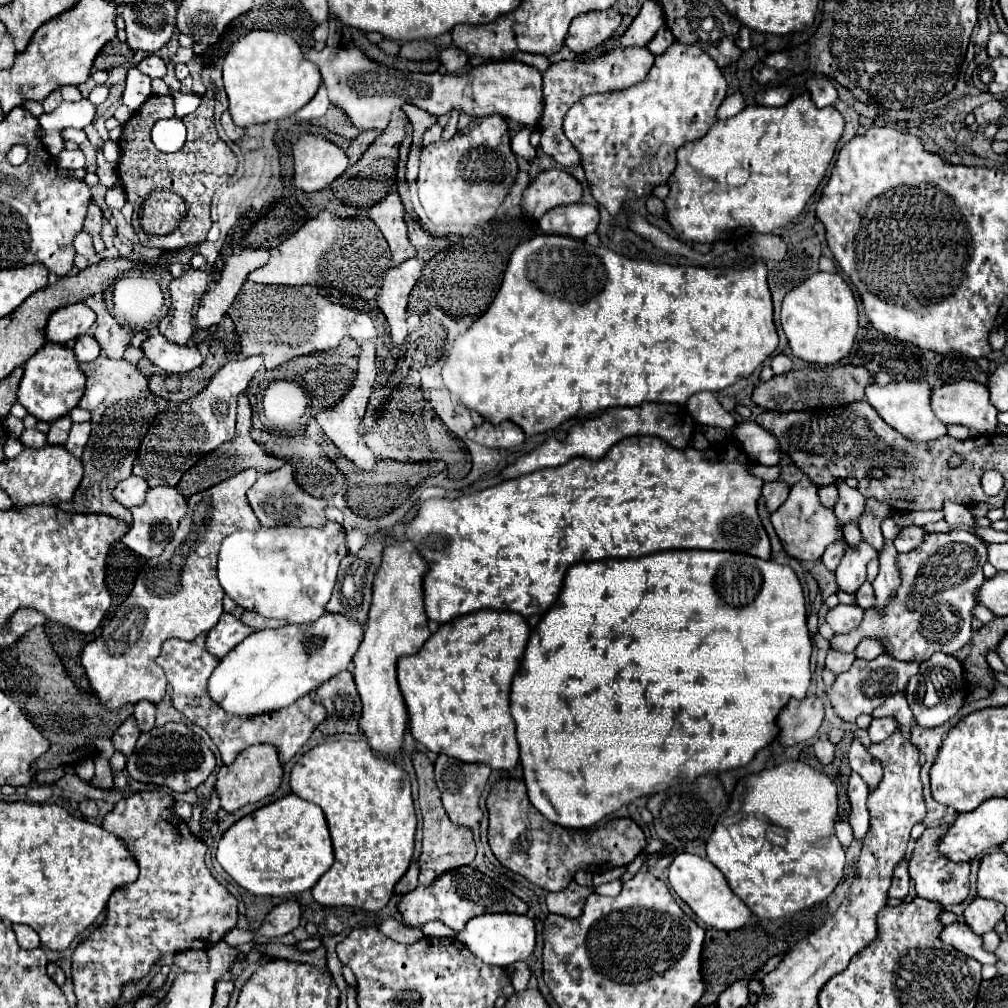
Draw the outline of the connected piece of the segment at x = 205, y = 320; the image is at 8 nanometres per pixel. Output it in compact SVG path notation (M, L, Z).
M240 249L232 253L222 269L222 277L216 283L216 287L202 295L196 311L196 323L198 327L210 327L222 321L226 315L226 309L238 295L242 283L246 281L248 273L266 265L268 261L268 249Z

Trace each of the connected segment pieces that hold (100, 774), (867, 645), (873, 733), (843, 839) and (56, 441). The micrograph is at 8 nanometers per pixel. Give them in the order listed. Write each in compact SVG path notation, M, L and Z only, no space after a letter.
M96 757L94 763L96 763L96 777L92 779L92 783L102 789L112 789L112 773L108 767L108 759Z
M862 639L854 653L858 659L876 659L878 655L882 655L886 651L884 651L884 643L880 643L880 639Z
M884 717L884 719L872 719L872 723L868 727L868 735L870 735L872 743L880 743L886 737L890 737L896 729L898 729L896 719L888 719L888 717Z
M838 821L838 823L836 823L836 837L840 839L840 843L842 843L844 847L848 847L848 845L852 843L854 835L852 835L852 827L850 827L848 821Z
M60 417L58 421L54 421L50 431L48 431L48 443L50 445L64 445L66 439L68 439L70 427L72 427L72 419L70 417Z

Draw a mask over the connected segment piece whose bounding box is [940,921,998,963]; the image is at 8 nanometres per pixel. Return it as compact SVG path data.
M952 923L948 927L944 927L942 931L942 941L952 945L954 949L962 951L964 955L980 961L980 963L998 963L996 955L992 951L984 951L984 945L982 945L982 937L972 933L970 927L966 927L966 923Z

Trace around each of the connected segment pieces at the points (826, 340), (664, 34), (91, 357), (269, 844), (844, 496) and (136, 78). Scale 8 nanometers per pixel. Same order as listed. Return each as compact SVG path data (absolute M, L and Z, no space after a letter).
M838 273L812 275L784 297L782 329L794 357L818 365L838 363L850 353L858 331L858 305L852 289Z
M662 27L660 31L656 31L656 35L652 37L652 43L648 43L646 49L648 49L652 55L660 55L660 53L664 53L672 43L674 43L674 35L668 31L668 27Z
M86 333L86 335L82 335L82 337L76 339L74 353L76 353L76 359L80 363L92 363L100 355L100 345L98 345L98 341L92 335Z
M294 793L242 817L218 841L216 861L244 889L256 895L298 895L332 867L334 851L324 813Z
M836 481L836 487L840 491L840 499L834 507L834 515L838 519L840 531L844 531L846 523L856 523L866 511L866 497L858 489L850 489L844 481Z
M136 67L128 69L128 77L126 77L126 89L122 95L124 105L130 111L136 111L139 107L152 95L152 79L148 79L144 73L140 73Z

